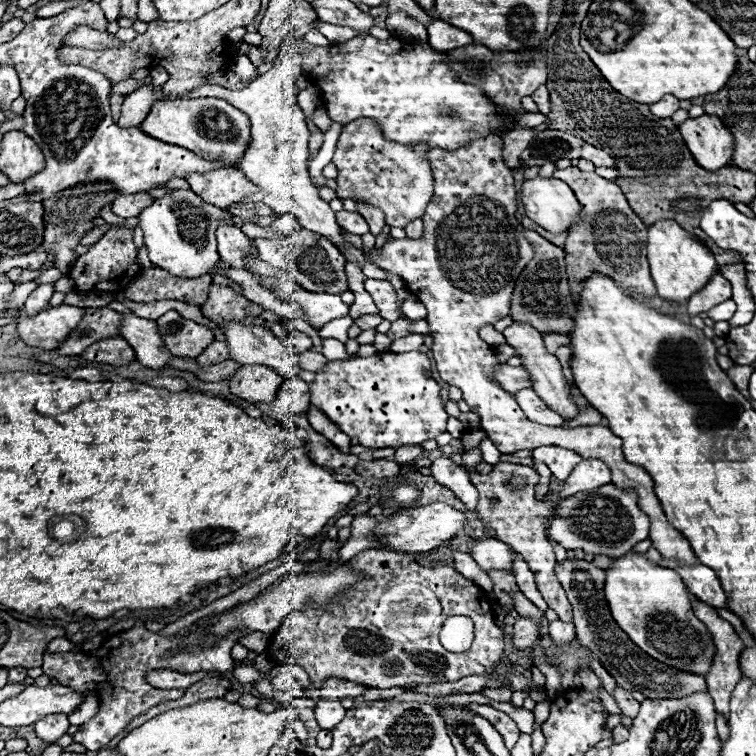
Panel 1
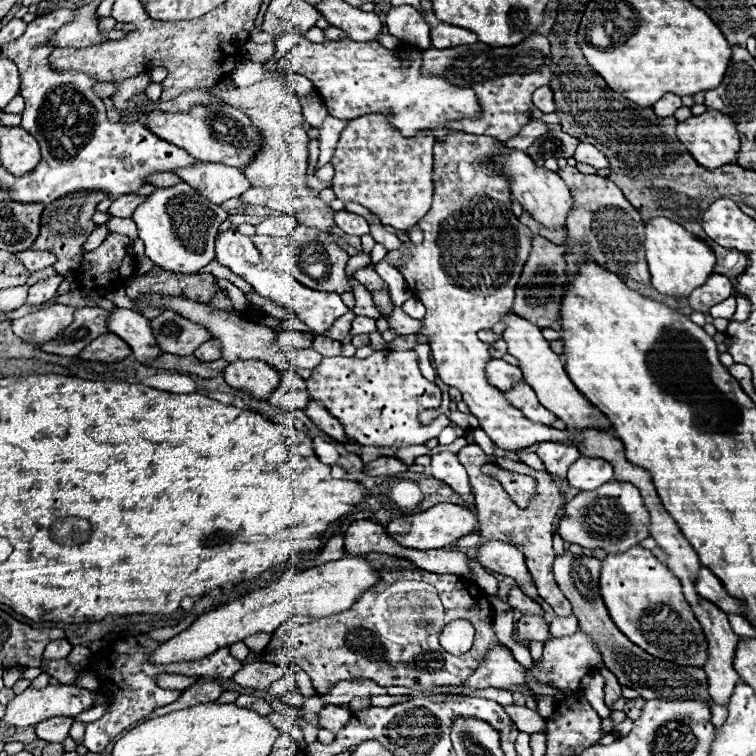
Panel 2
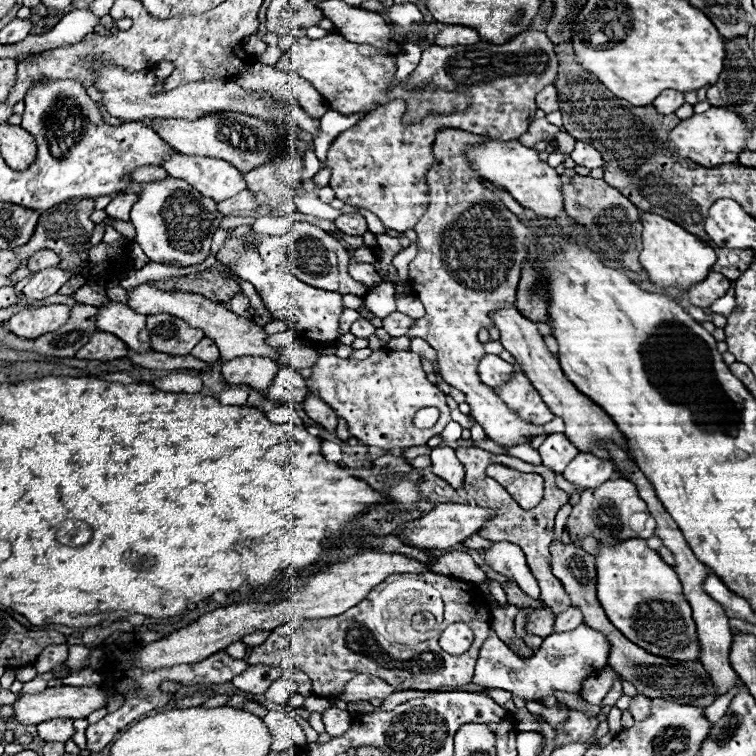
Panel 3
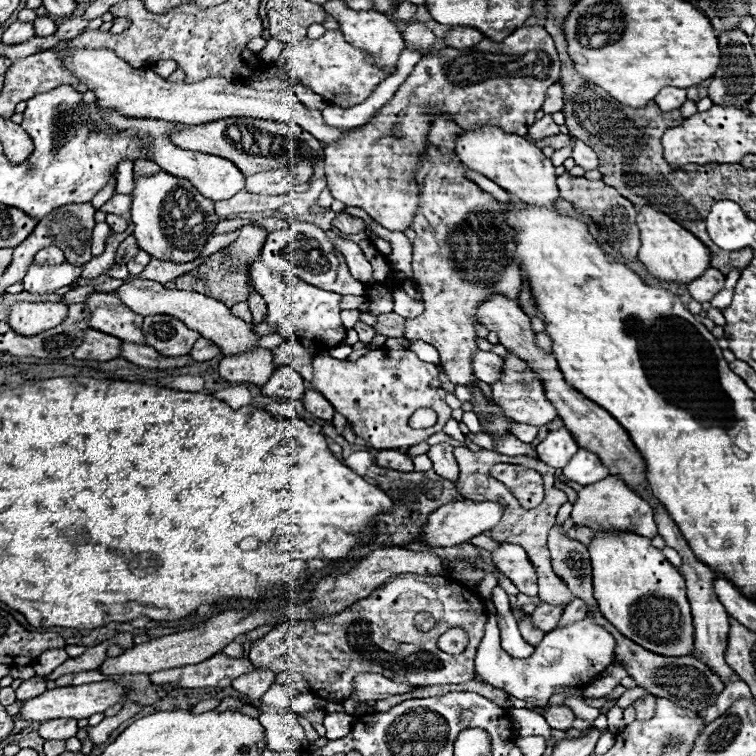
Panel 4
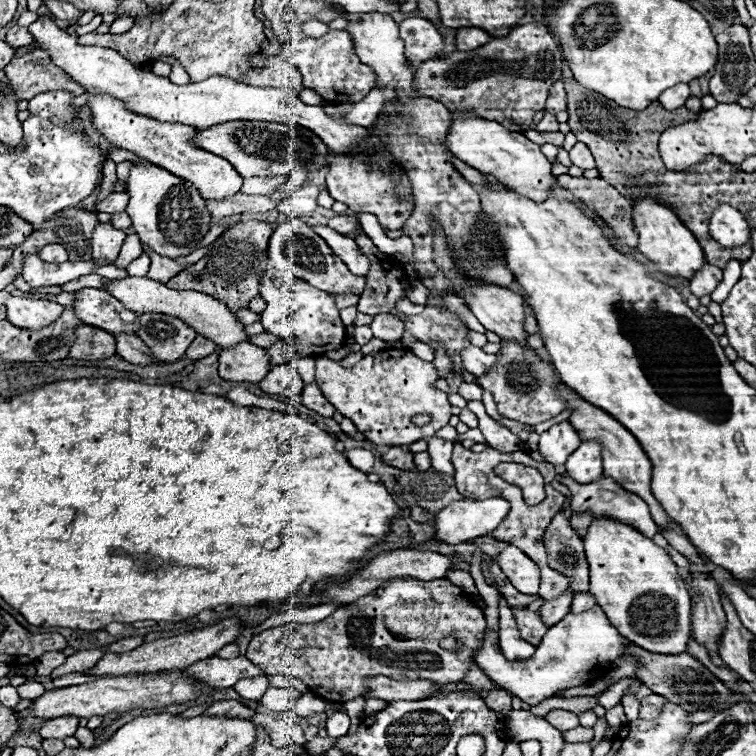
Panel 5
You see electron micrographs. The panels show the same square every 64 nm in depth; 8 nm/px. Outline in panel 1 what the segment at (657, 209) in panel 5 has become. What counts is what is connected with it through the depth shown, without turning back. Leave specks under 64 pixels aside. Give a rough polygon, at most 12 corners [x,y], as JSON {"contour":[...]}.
{"contour":[[674,220],[648,228],[658,296],[688,302],[716,274],[712,252]]}

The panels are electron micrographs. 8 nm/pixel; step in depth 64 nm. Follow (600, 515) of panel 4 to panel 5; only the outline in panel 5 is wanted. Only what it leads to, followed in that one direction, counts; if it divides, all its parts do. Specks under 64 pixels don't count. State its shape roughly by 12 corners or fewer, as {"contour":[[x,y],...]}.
{"contour":[[612,478],[566,480],[574,512],[620,520],[648,538],[648,504]]}

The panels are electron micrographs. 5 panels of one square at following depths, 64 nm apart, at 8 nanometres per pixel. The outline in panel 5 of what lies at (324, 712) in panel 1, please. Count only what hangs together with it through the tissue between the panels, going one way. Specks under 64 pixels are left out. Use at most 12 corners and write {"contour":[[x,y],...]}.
{"contour":[[334,712],[326,720],[330,738],[346,736],[350,718],[346,712]]}

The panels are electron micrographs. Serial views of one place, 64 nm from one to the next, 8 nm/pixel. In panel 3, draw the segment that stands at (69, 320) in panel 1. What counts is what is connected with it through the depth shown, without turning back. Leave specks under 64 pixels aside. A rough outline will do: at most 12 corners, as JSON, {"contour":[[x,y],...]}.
{"contour":[[48,304],[20,310],[8,328],[38,338],[64,326],[70,306]]}

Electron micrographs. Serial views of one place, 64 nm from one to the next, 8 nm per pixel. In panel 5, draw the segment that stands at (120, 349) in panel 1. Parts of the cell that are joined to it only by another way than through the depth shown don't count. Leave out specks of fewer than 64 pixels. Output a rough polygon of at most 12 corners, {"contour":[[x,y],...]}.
{"contour":[[80,324],[70,356],[106,360],[116,354],[110,332]]}

